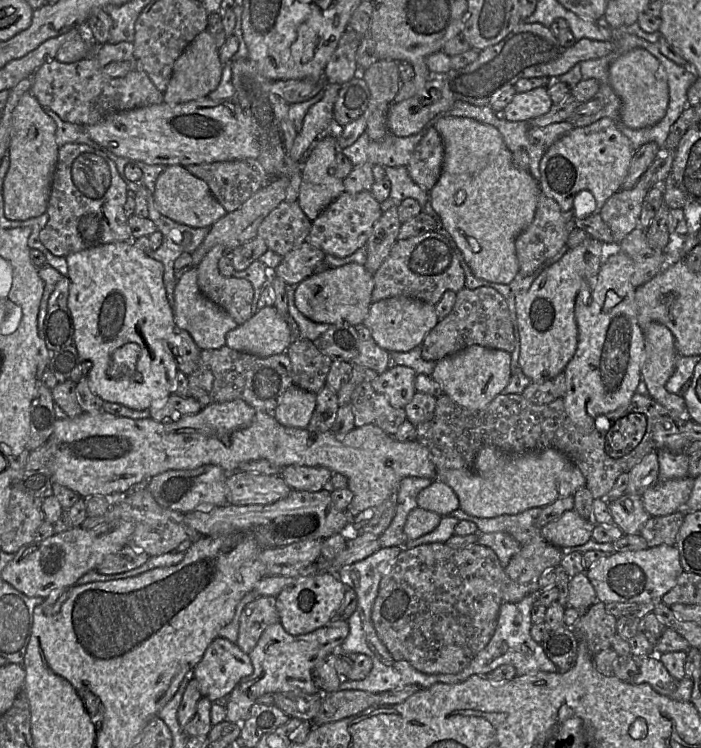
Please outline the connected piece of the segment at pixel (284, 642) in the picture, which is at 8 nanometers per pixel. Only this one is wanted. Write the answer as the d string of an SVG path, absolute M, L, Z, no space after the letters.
M280 621L269 625L255 648L248 654L253 673L243 678L224 700L226 721L242 724L249 717L250 709L264 694L279 692L322 693L316 686L313 671L328 655L342 653L340 646L350 632L348 621L329 623L313 632L293 636L285 631Z

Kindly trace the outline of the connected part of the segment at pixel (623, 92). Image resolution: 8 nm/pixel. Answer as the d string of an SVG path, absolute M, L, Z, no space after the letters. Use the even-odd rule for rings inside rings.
M635 48L618 57L610 65L609 82L621 100L621 120L629 128L651 127L664 118L669 103L667 76L659 60L647 50Z

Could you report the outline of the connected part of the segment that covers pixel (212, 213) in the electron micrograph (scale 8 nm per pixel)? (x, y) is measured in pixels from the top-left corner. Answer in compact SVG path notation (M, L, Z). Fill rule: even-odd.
M182 165L166 166L156 180L152 195L155 207L162 215L194 228L209 228L227 214L225 208L211 193L207 183L191 174Z

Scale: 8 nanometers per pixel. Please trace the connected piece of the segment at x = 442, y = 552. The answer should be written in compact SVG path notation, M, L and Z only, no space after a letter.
M429 543L417 547L403 548L392 566L380 581L378 595L372 608L371 619L378 637L396 661L406 661L425 674L457 674L465 669L491 640L497 626L502 600L504 568L495 552L486 546L474 544L463 549L453 549L446 543Z

